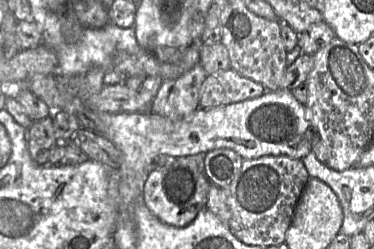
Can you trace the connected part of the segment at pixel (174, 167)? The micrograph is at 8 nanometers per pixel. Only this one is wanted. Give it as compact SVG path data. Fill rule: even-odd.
M196 154L164 157L156 161L144 183L142 200L163 223L174 227L187 226L205 208L211 183L205 175L204 157L205 154Z

